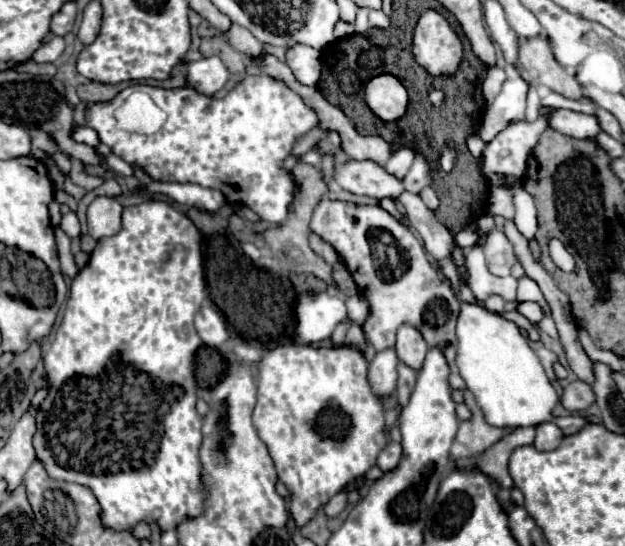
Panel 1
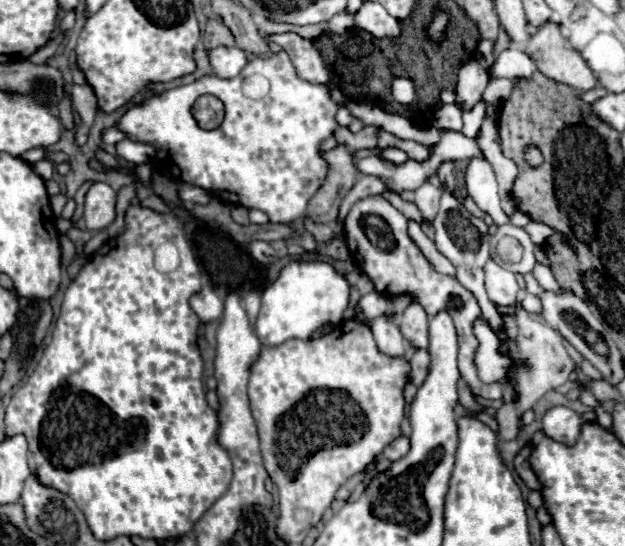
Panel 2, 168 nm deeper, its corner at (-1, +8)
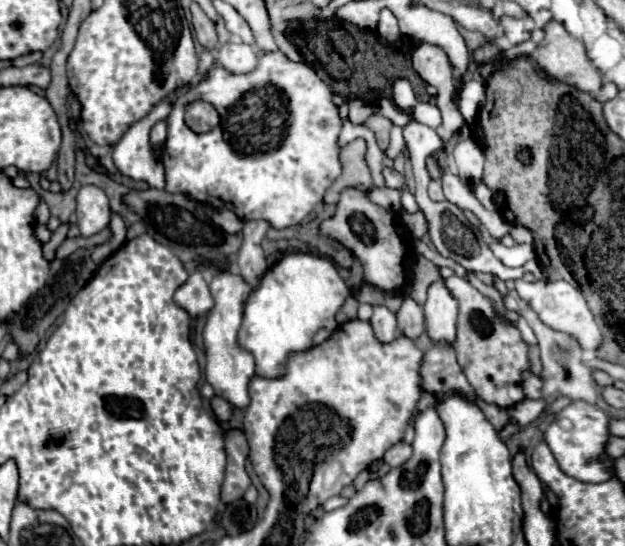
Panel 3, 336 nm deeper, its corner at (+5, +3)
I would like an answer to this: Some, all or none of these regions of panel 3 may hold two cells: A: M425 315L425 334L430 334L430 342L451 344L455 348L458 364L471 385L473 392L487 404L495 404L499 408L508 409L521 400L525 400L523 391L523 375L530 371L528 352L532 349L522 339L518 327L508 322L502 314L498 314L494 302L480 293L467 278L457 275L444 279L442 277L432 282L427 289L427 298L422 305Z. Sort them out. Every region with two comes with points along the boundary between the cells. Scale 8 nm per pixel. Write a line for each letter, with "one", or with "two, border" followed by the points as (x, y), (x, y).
A: two, border (445, 280), (445, 286), (457, 300), (458, 305), (456, 335), (453, 344)

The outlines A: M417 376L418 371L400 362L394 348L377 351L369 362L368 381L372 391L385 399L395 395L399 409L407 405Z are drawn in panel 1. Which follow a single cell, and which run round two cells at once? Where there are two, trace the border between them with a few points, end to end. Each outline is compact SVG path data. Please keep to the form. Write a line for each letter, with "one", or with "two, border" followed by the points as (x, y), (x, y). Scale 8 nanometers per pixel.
A: two, border (399, 361), (397, 364), (395, 394)

